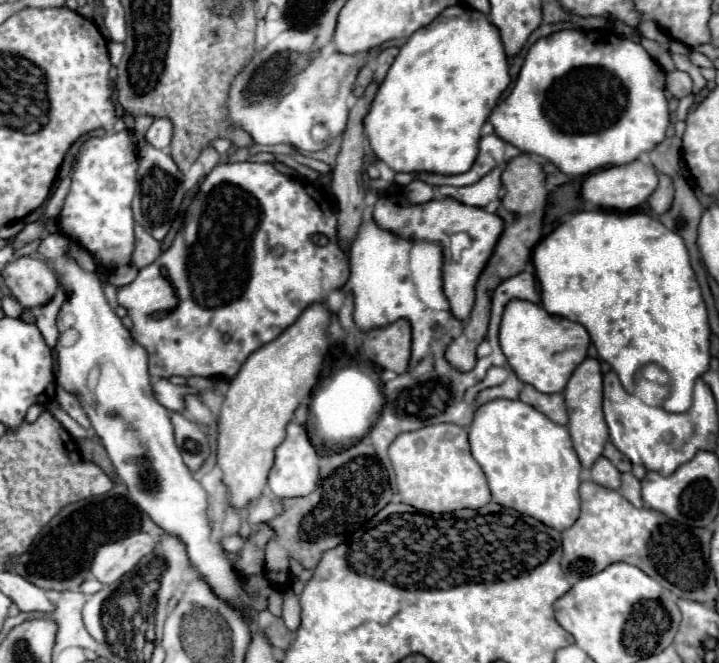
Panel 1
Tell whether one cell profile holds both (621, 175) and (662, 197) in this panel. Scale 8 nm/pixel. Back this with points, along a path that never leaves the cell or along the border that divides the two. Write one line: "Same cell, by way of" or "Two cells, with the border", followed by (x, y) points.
Two cells, with the border (646, 206), (648, 198), (650, 198), (652, 192), (654, 192), (654, 190), (656, 190), (656, 188), (658, 187), (659, 180), (657, 177), (657, 171)

